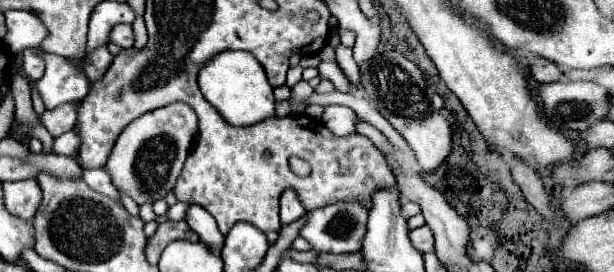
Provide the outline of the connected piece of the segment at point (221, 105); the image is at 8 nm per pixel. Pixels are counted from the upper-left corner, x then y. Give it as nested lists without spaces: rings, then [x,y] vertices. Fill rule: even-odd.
[[[228,50],[216,54],[198,74],[198,84],[204,98],[220,112],[232,126],[250,126],[274,116],[274,94],[260,62],[242,50]]]

